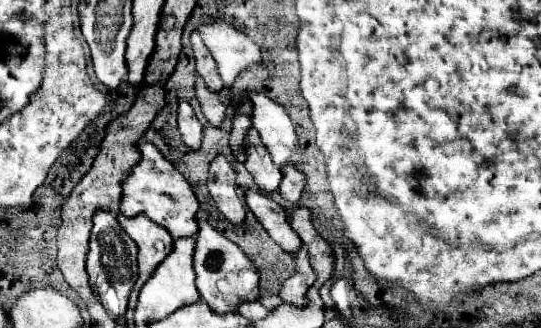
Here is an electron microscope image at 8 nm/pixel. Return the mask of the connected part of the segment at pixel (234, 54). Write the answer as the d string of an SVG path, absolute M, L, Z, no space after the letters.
M216 20L198 28L208 52L218 64L218 72L228 88L234 86L236 78L250 66L262 62L260 48L234 26Z

